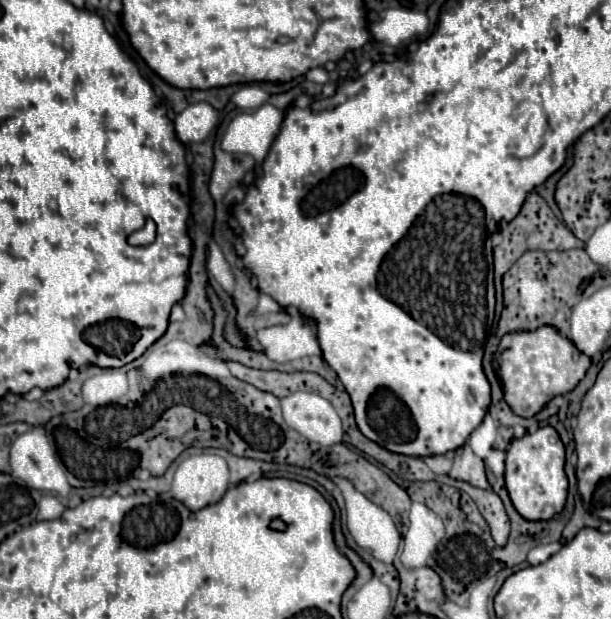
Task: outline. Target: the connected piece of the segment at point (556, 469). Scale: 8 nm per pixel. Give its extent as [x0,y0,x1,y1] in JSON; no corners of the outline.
[505,425,567,521]

